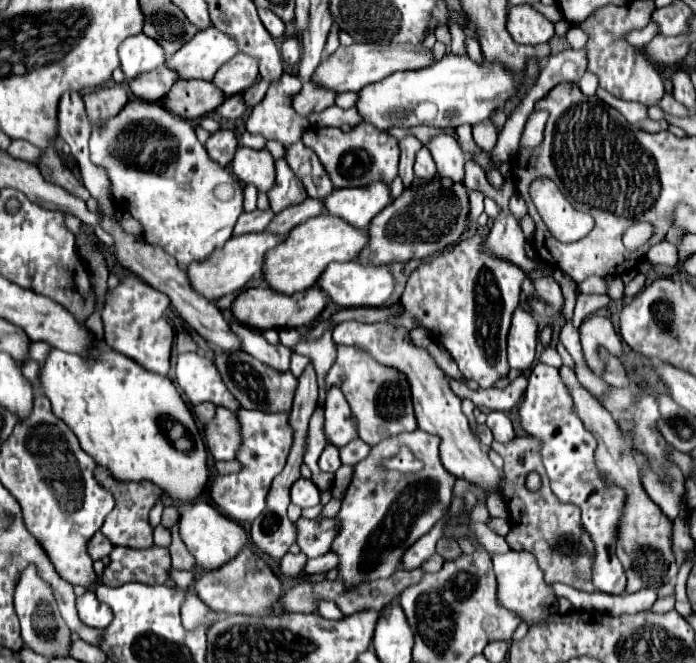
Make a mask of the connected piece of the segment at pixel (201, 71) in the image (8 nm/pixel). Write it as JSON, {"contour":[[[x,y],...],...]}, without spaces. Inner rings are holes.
{"contour":[[[208,28],[200,30],[176,54],[166,58],[166,66],[174,70],[180,80],[212,80],[216,70],[236,52],[236,42],[228,34],[222,34],[216,28]]]}

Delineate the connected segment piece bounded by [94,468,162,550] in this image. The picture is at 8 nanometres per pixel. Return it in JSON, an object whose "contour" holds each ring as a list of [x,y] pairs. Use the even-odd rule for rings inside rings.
{"contour":[[[96,468],[96,480],[100,480],[100,486],[104,486],[106,490],[110,490],[114,494],[116,506],[114,510],[106,516],[106,522],[102,524],[102,534],[114,544],[114,546],[128,546],[128,548],[148,548],[154,546],[152,542],[152,528],[148,524],[148,512],[152,510],[152,506],[158,502],[158,498],[162,496],[162,490],[152,484],[152,482],[116,482],[112,480],[108,474],[104,474],[108,470]],[[156,492],[156,496],[154,496]]]}

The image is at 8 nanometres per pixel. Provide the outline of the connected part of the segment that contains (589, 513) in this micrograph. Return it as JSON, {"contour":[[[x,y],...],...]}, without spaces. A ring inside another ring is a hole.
{"contour":[[[542,364],[542,368],[532,370],[526,388],[526,400],[520,404],[520,420],[522,428],[528,434],[542,440],[542,460],[550,478],[552,492],[558,496],[558,500],[576,504],[582,510],[582,524],[596,544],[596,560],[592,568],[596,590],[604,594],[624,594],[626,576],[614,548],[618,540],[618,522],[626,494],[616,486],[608,486],[600,478],[594,464],[596,440],[574,414],[572,398],[556,368]]]}

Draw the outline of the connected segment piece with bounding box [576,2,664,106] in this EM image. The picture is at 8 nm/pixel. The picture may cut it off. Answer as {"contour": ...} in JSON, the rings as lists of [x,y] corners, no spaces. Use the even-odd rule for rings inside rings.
{"contour":[[[632,2],[632,6],[602,6],[600,10],[596,10],[596,14],[592,14],[592,18],[586,18],[586,24],[580,22],[576,26],[580,26],[582,30],[586,30],[590,34],[588,40],[588,50],[586,50],[586,58],[588,58],[588,70],[594,72],[600,80],[600,88],[608,90],[610,94],[614,94],[616,98],[622,100],[632,100],[632,102],[640,102],[644,106],[654,106],[662,100],[664,96],[664,88],[662,88],[662,76],[660,72],[652,66],[652,62],[646,58],[646,54],[642,54],[636,46],[628,44],[624,38],[628,32],[642,28],[642,22],[650,22],[650,16],[654,12],[654,2]]]}

